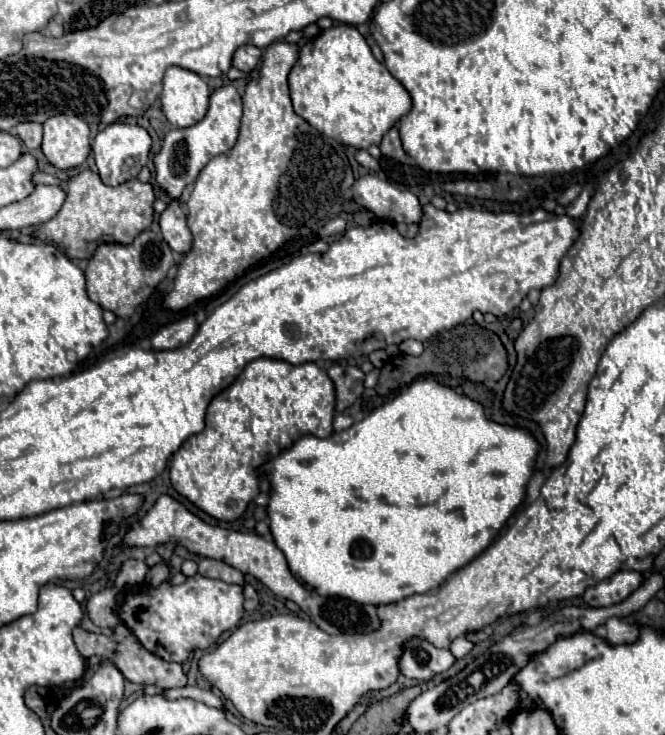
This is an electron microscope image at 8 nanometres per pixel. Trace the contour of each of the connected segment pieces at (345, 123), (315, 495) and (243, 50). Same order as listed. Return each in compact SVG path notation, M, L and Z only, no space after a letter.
M336 24L324 30L320 36L316 36L312 44L304 44L300 50L298 68L292 68L288 84L292 106L298 116L310 122L318 132L358 150L366 150L372 144L378 146L384 134L412 108L412 98L408 90L388 72L388 68L382 62L374 58L366 38L350 24Z
M420 378L414 380L408 388L404 388L394 400L376 408L370 416L352 424L348 430L342 430L328 438L316 438L316 436L300 438L290 450L284 450L284 454L264 464L264 472L272 484L272 496L268 502L270 532L276 540L276 546L286 556L292 574L310 588L314 588L320 596L340 596L360 604L374 604L374 606L400 602L412 594L426 594L438 588L452 572L464 568L494 542L500 528L514 516L514 512L526 500L526 488L530 478L534 476L538 450L540 444L530 434L528 428L492 422L490 418L486 418L480 402L468 398L466 394L456 392L450 386L440 384L434 378Z
M240 46L234 54L234 60L232 60L232 66L242 70L242 72L250 72L256 68L258 60L260 60L260 50L256 46Z

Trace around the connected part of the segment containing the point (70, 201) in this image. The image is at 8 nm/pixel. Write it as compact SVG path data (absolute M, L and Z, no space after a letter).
M84 170L78 176L72 176L70 180L60 182L52 175L36 172L32 178L33 184L58 185L66 192L66 202L60 208L60 212L44 222L34 236L38 236L44 242L54 242L60 250L68 252L68 258L72 260L88 260L94 256L96 248L100 244L132 244L134 238L148 230L154 220L154 200L156 192L152 184L140 182L138 178L128 180L120 186L106 186L100 176L92 170Z

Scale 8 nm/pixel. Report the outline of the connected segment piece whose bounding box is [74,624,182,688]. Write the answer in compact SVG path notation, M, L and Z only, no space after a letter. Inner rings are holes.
M116 626L112 630L110 636L102 636L102 634L90 634L86 632L84 628L76 628L74 630L74 642L80 650L80 654L84 658L90 658L90 656L100 656L100 658L108 658L110 662L114 662L120 672L130 680L130 682L138 682L138 684L158 684L162 688L176 688L180 684L180 664L174 664L174 662L164 662L162 658L156 658L154 654L150 654L148 650L144 650L134 634L126 628L126 626Z

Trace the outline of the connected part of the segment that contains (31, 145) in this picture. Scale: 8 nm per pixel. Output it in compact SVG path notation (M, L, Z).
M22 122L14 128L14 132L18 134L18 138L24 142L24 146L28 150L34 150L34 148L40 148L42 144L42 124L36 124L36 122Z

